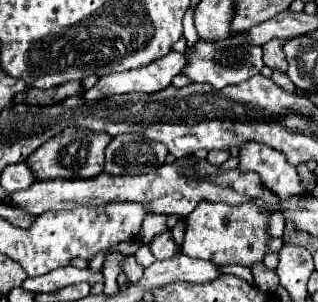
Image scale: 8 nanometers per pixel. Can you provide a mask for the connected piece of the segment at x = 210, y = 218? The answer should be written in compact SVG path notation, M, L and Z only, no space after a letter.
M200 202L196 210L186 218L186 238L182 244L182 254L212 260L214 264L242 264L252 266L256 260L266 256L266 244L270 240L266 232L270 214L260 210L256 204L228 206L228 204L208 204Z

